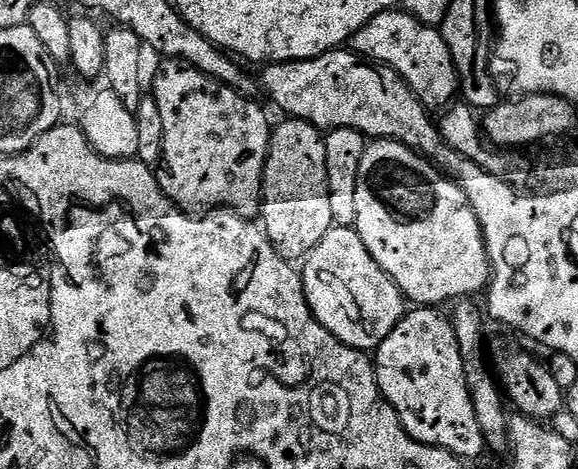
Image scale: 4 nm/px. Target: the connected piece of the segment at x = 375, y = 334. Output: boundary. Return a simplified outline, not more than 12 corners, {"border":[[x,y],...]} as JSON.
{"border":[[353,226],[302,266],[318,324],[377,349],[408,310]]}

